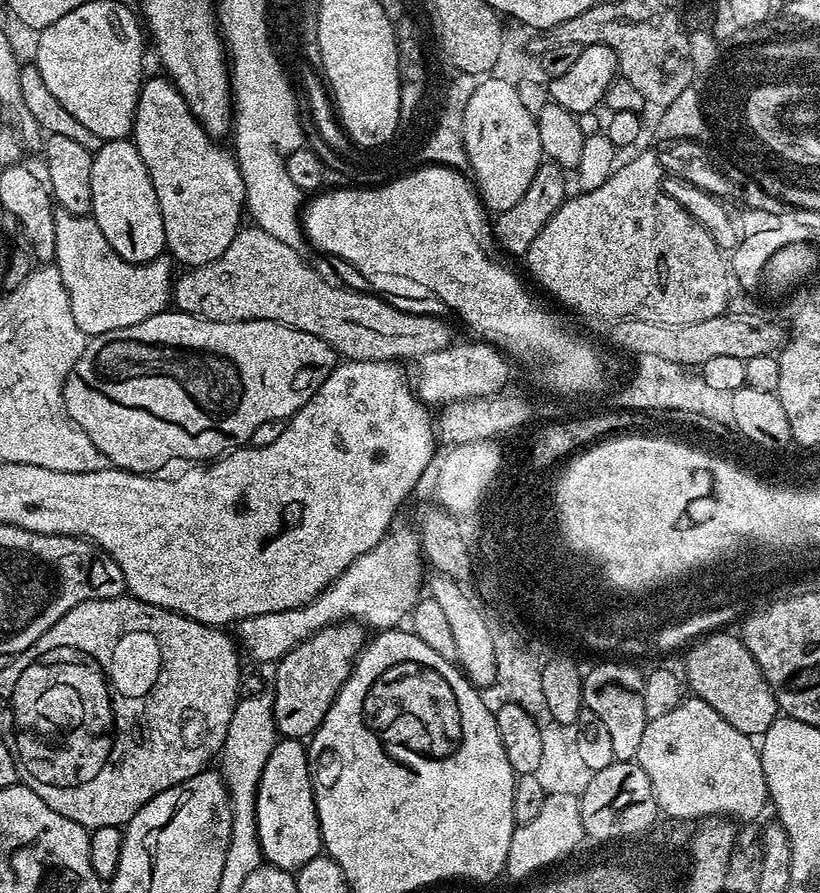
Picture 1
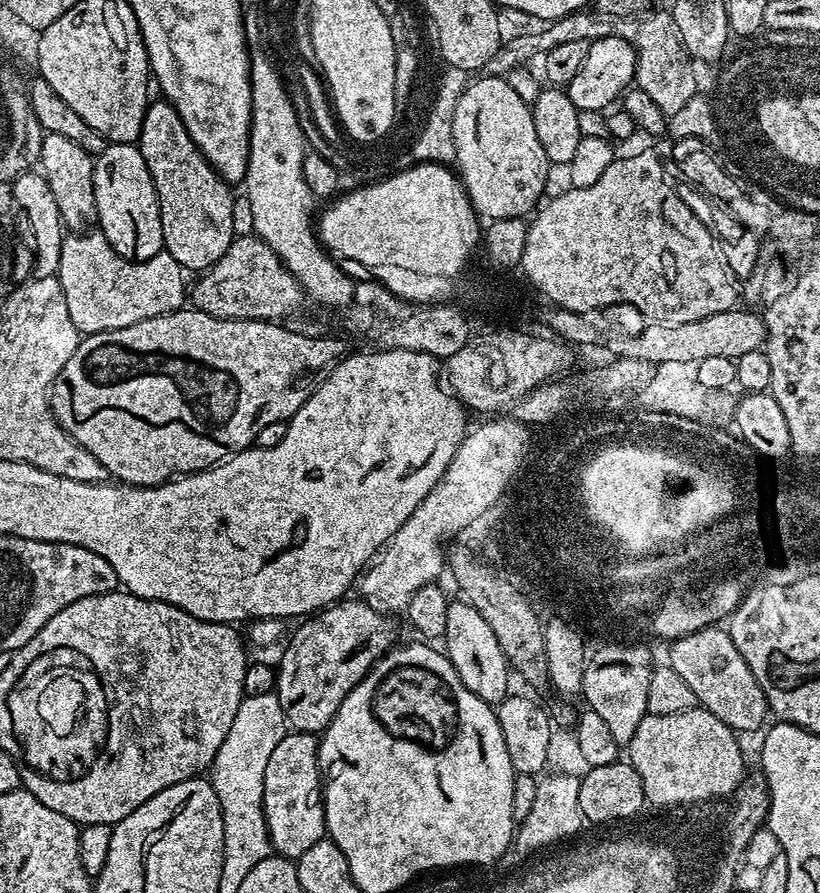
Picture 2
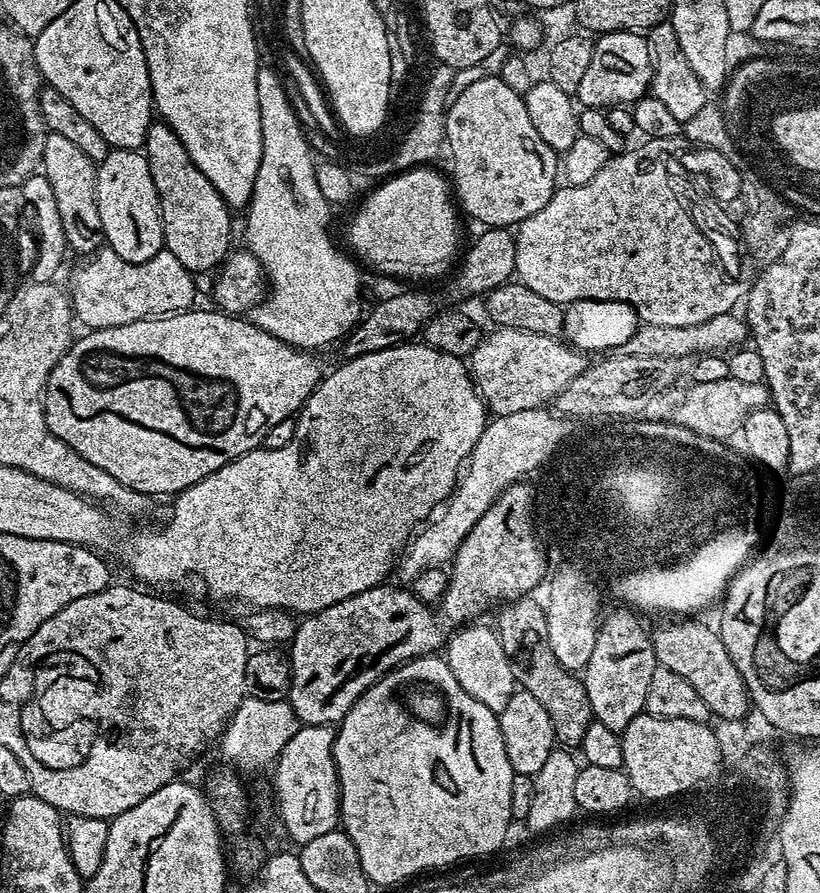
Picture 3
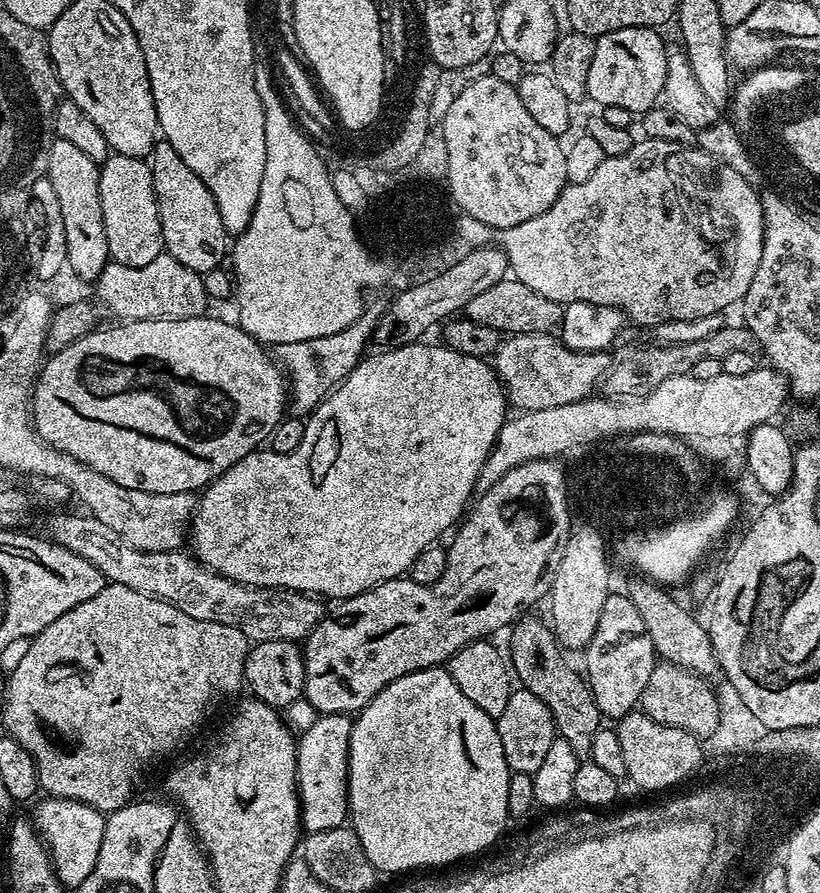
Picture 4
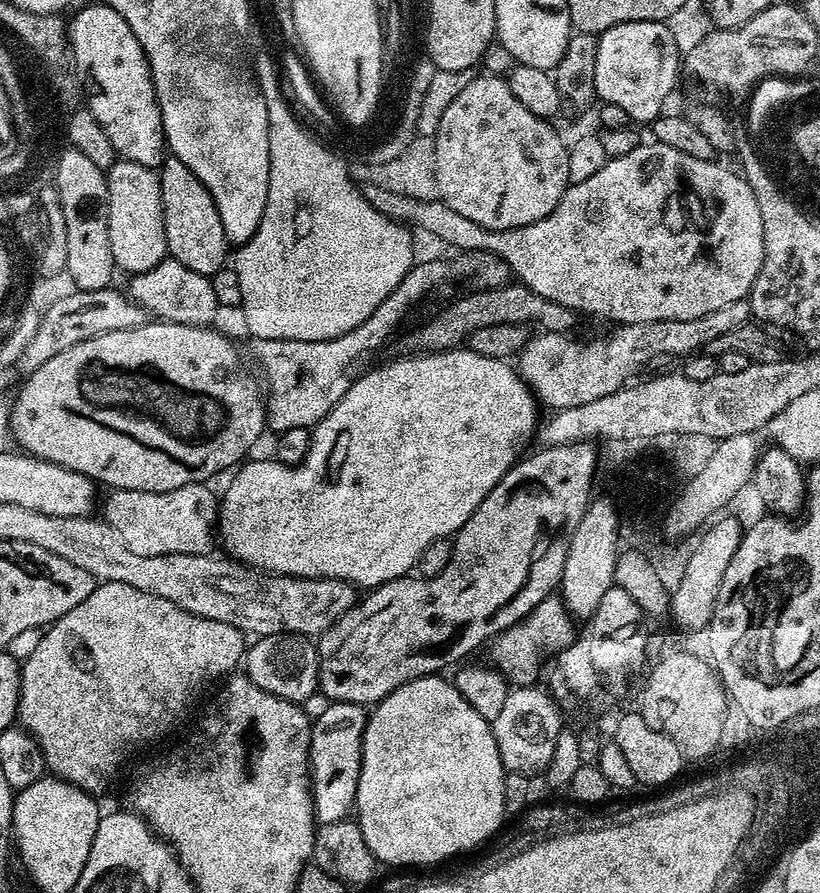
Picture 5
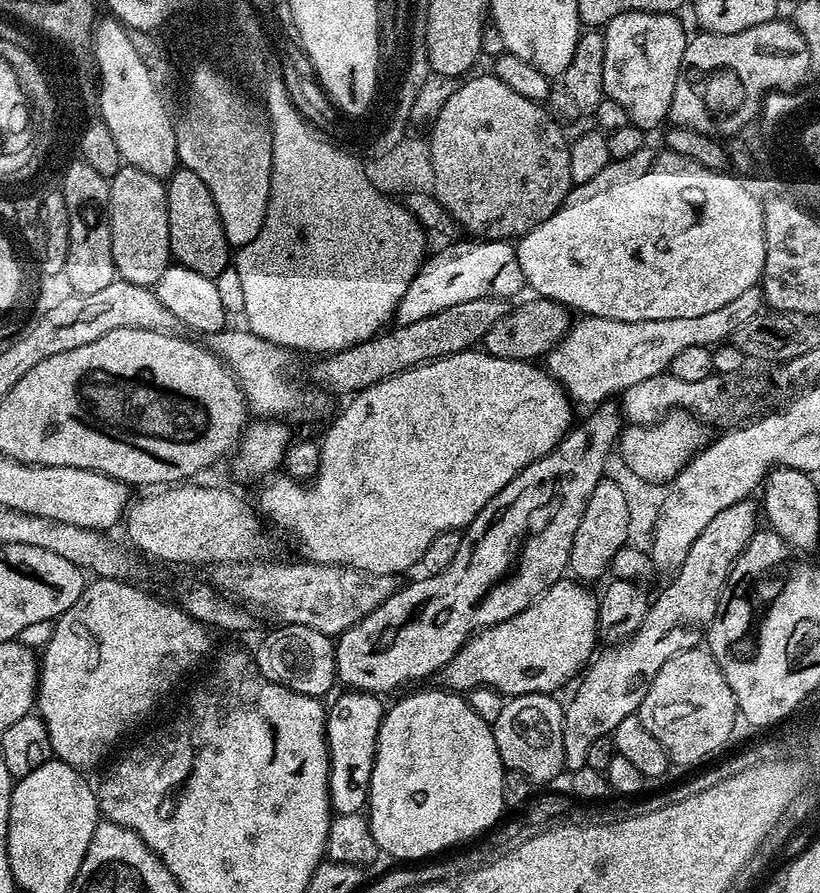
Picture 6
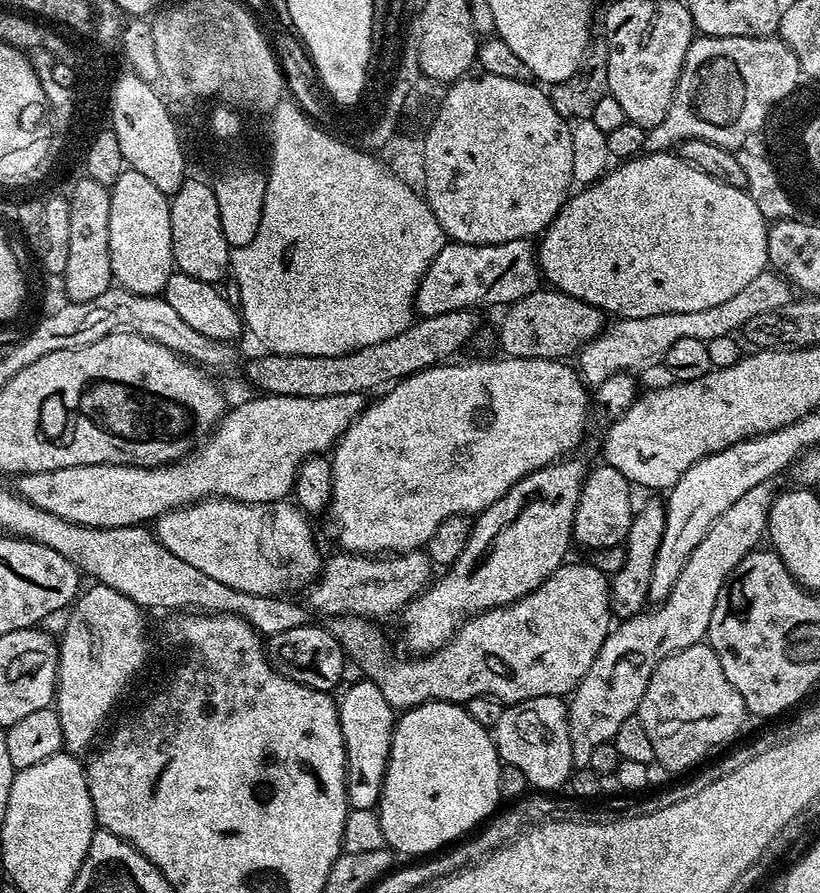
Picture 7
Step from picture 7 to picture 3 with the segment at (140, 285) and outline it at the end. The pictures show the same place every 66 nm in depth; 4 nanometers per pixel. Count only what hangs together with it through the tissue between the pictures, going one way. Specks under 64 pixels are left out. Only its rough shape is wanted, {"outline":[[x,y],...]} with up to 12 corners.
{"outline":[[112,148],[96,169],[107,247],[141,264],[162,251],[148,158]]}

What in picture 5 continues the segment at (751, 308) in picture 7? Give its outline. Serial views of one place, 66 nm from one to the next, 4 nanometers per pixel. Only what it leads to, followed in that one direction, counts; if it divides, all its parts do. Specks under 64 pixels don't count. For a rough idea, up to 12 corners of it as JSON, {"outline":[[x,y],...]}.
{"outline":[[747,299],[693,321],[533,335],[518,371],[559,410],[614,394],[639,364],[691,357],[749,323]]}

